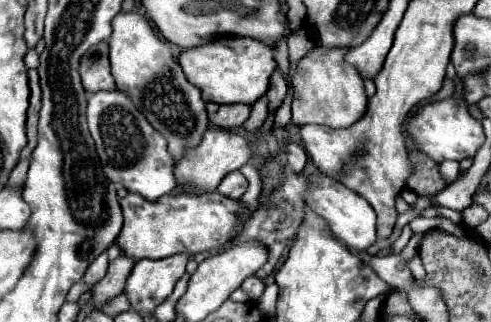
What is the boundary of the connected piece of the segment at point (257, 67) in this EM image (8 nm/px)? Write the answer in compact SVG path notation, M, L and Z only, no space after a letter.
M223 36L205 46L183 50L177 60L187 80L201 90L203 100L217 104L255 104L267 92L271 74L277 70L271 46L241 36Z

